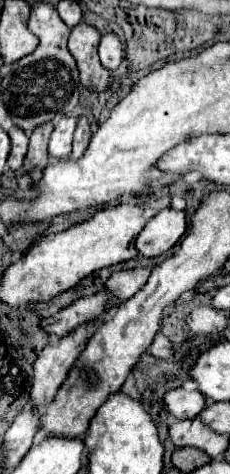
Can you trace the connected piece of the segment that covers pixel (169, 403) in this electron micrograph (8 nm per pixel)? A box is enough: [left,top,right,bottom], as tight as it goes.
[164,389,204,419]

